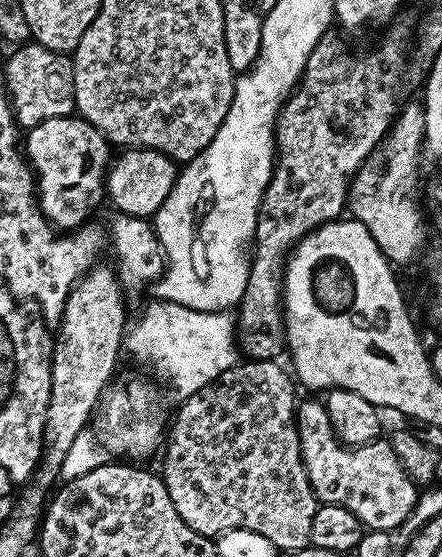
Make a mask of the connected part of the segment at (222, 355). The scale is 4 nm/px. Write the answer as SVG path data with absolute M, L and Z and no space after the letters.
M151 300L144 313L125 330L121 352L152 363L168 377L180 399L192 396L239 362L236 321L229 312L187 309L176 302Z

